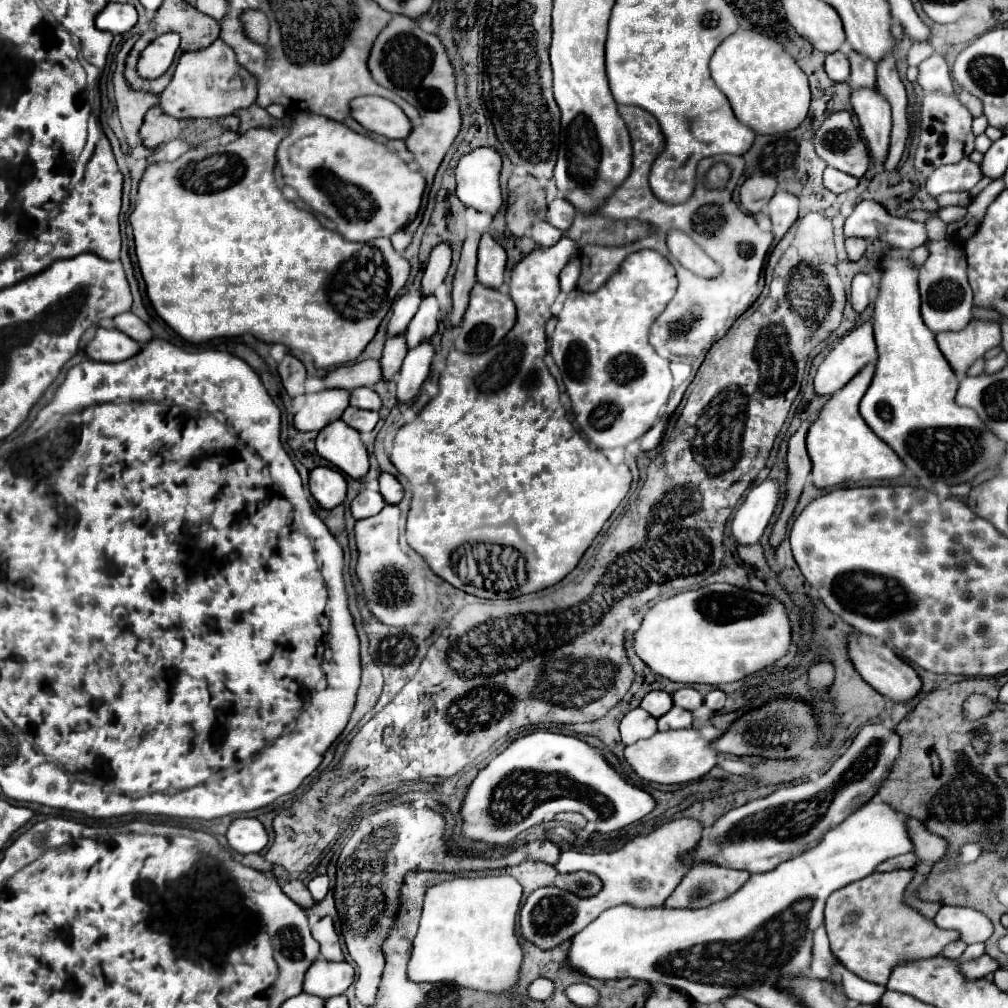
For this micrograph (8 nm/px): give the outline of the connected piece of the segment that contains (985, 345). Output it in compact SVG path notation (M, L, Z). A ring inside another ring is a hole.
M971 320L971 324L959 332L939 332L937 344L951 368L957 374L965 374L977 358L1001 344L1001 330L997 322Z

